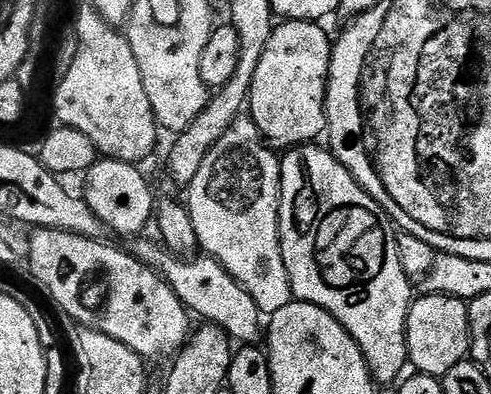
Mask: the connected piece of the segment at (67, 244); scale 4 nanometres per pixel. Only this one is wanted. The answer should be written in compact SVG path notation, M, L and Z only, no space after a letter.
M37 228L30 233L27 241L27 260L36 282L55 299L56 306L65 315L75 319L76 325L109 334L109 338L117 338L117 342L129 346L129 350L144 358L174 357L193 331L192 317L159 273L142 264L130 251L123 249L122 252L107 243L103 240L90 240L60 228Z

